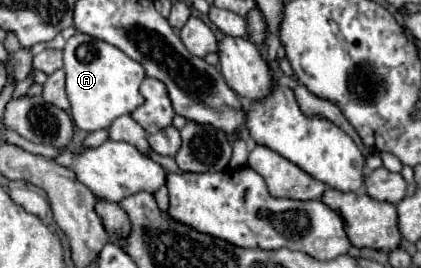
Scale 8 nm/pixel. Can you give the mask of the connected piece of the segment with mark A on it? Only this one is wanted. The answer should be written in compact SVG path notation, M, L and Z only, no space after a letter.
M76 33L64 47L64 71L66 71L66 95L72 105L72 119L76 127L84 131L108 129L114 119L130 115L144 103L140 83L146 77L144 67L122 53L118 47L94 39L86 33Z

